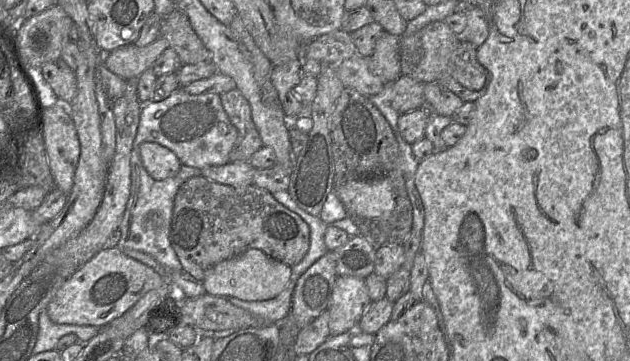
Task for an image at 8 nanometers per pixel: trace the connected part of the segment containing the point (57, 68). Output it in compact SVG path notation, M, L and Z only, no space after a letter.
M59 58L45 63L41 67L41 72L58 101L64 105L69 105L77 94L74 71Z

